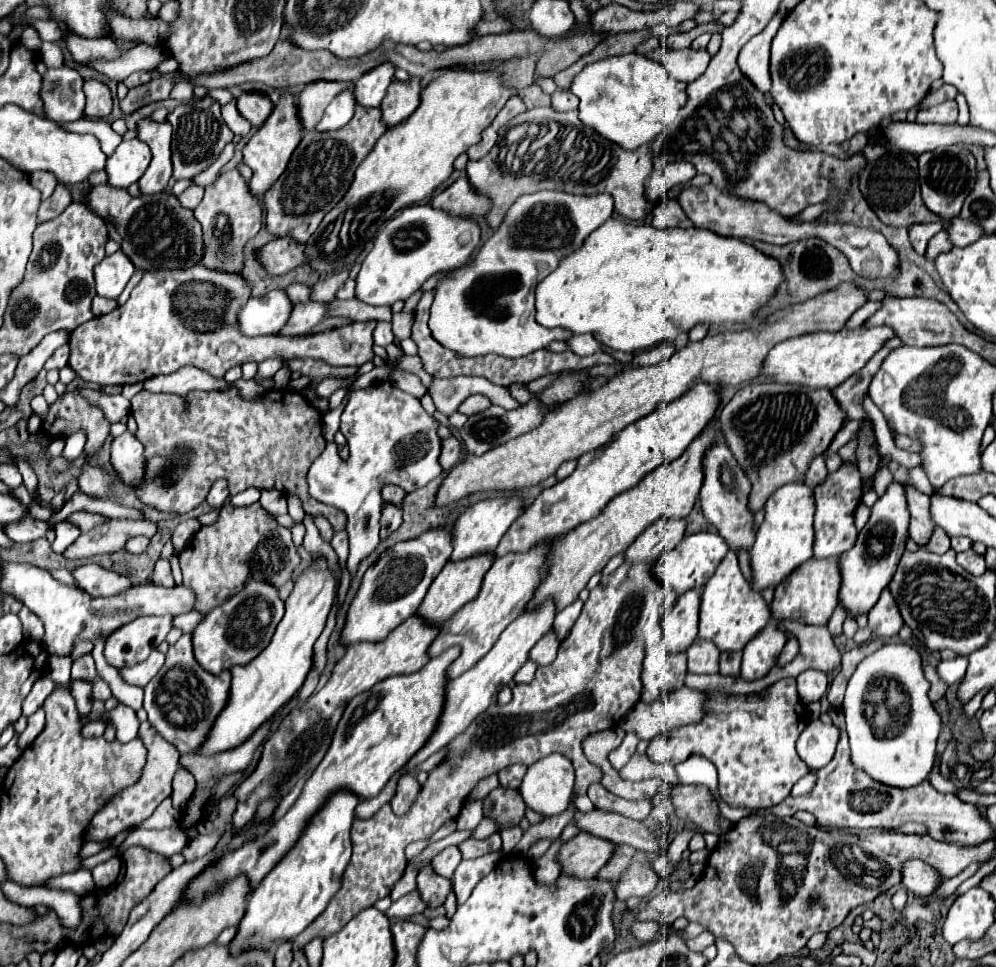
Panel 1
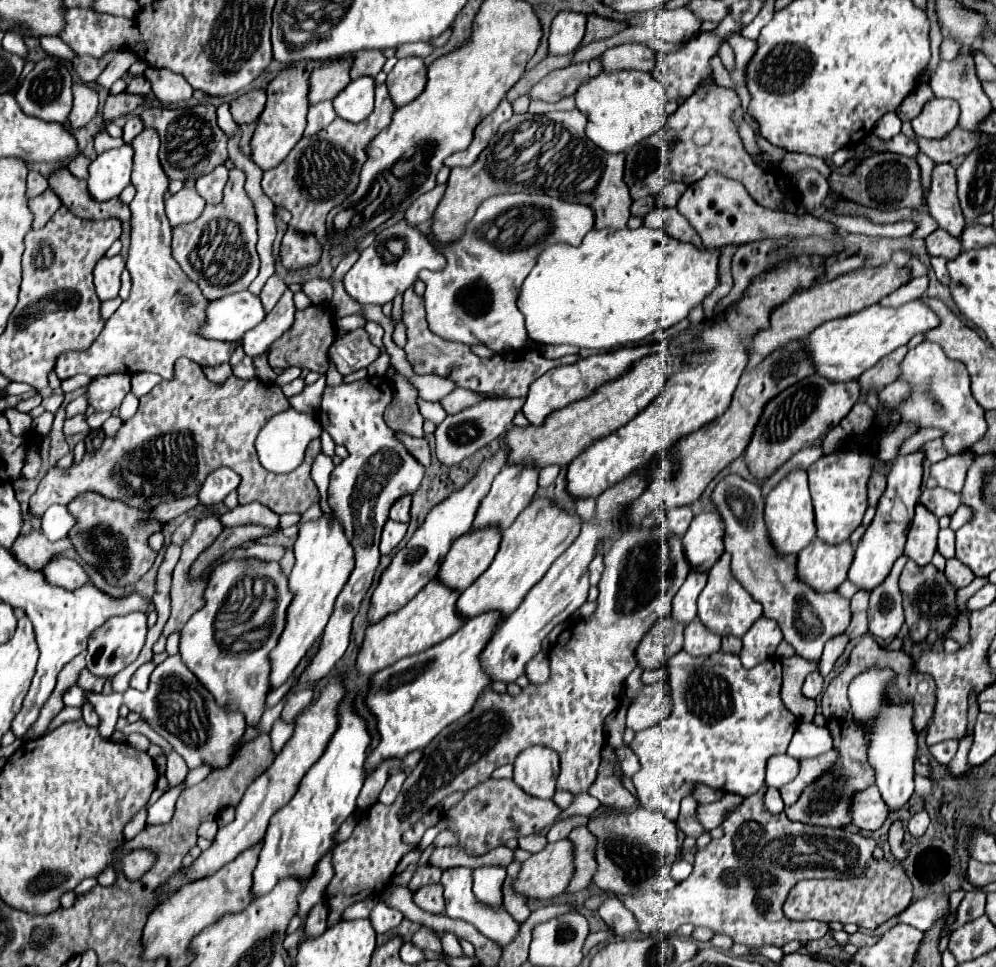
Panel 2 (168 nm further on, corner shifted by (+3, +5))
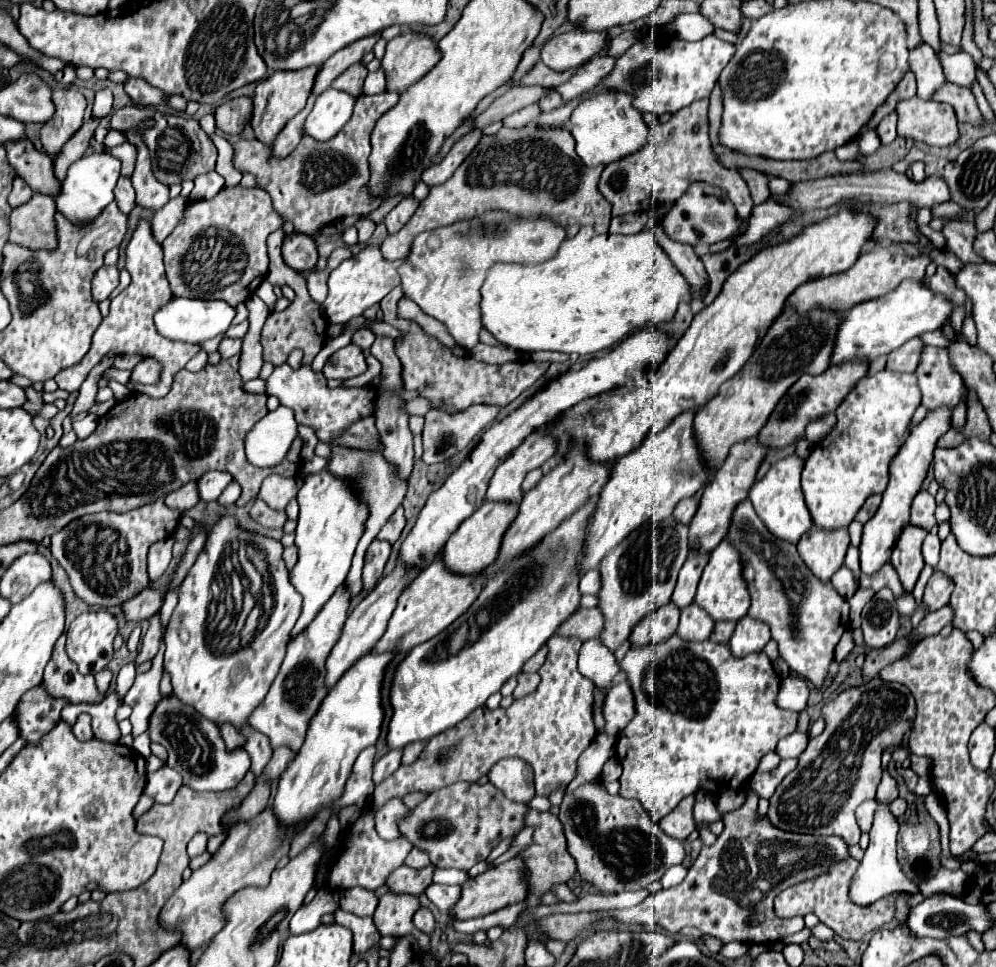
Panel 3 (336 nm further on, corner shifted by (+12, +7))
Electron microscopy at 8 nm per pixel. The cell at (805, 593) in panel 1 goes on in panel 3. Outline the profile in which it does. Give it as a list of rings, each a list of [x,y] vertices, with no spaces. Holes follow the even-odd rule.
[[[811,526],[809,532],[805,532],[797,542],[799,556],[803,558],[807,568],[823,582],[829,580],[843,566],[847,548],[849,548],[847,528],[825,530]]]

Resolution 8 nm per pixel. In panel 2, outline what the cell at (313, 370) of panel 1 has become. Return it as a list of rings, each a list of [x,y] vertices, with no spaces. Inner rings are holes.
[[[310,306],[302,312],[296,312],[296,322],[294,326],[272,344],[272,352],[268,356],[268,362],[272,368],[290,368],[290,366],[298,366],[298,368],[308,368],[314,372],[324,374],[330,364],[328,364],[328,348],[334,342],[336,330],[334,330],[334,316],[330,312],[328,306]],[[312,334],[318,334],[316,338]]]

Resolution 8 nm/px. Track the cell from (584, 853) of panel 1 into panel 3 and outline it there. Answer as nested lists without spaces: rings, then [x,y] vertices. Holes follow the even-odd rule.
[[[513,858],[505,864],[489,868],[487,872],[479,874],[477,878],[467,880],[467,884],[463,884],[461,898],[457,900],[455,908],[449,910],[449,916],[453,916],[457,920],[469,920],[469,918],[485,916],[485,914],[495,912],[499,908],[505,908],[509,904],[521,902],[527,896],[527,888],[523,884],[523,870],[525,870],[525,864],[521,862],[521,858]]]

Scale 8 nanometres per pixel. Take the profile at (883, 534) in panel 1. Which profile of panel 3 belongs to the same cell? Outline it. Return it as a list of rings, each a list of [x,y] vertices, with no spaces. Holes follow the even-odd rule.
[[[935,408],[935,412],[927,412],[927,416],[915,424],[893,458],[889,466],[889,484],[887,490],[883,492],[883,502],[875,516],[863,526],[863,538],[861,538],[861,572],[863,574],[875,574],[883,564],[889,562],[889,556],[893,552],[893,546],[901,534],[901,530],[909,524],[909,510],[915,494],[921,490],[923,480],[927,476],[927,470],[933,460],[933,450],[937,448],[939,436],[943,436],[951,428],[951,412],[949,408]]]

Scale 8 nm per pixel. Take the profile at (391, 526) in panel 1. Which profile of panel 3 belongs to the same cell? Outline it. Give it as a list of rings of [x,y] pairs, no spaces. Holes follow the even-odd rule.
[[[373,540],[371,546],[367,548],[365,554],[365,566],[363,566],[363,590],[361,594],[367,594],[375,588],[375,584],[379,582],[383,568],[389,560],[391,554],[391,544],[385,540]]]

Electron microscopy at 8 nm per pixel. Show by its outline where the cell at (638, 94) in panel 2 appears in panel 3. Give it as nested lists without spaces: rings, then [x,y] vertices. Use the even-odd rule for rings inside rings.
[[[601,92],[591,100],[581,102],[569,120],[571,136],[575,138],[577,156],[585,166],[607,166],[631,152],[637,152],[647,142],[649,128],[645,126],[639,110],[631,106],[631,94]]]

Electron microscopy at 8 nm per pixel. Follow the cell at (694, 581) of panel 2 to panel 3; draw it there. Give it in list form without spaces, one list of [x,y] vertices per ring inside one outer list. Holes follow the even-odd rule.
[[[695,550],[689,552],[687,562],[683,564],[679,578],[677,578],[677,586],[675,586],[675,592],[673,592],[673,598],[671,598],[673,604],[677,604],[679,608],[685,608],[693,602],[695,590],[697,590],[697,584],[701,580],[701,572],[703,572],[707,560],[709,560],[709,556],[703,556]]]

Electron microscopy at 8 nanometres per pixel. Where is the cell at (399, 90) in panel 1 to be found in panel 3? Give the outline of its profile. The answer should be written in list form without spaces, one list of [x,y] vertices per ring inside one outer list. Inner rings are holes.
[[[405,30],[387,42],[381,66],[387,76],[387,90],[403,92],[427,74],[441,58],[441,52],[427,34]]]

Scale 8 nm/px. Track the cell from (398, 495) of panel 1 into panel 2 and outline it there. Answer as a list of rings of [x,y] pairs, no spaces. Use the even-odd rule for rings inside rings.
[[[404,496],[404,498],[398,498],[394,504],[392,504],[392,510],[390,510],[390,518],[392,520],[398,520],[398,522],[408,522],[410,516],[408,516],[408,510],[410,510],[410,496]]]

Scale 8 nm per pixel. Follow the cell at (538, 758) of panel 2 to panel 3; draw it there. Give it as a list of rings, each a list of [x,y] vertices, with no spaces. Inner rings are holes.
[[[503,758],[487,774],[489,782],[495,784],[509,800],[529,802],[535,796],[531,766],[521,758]]]

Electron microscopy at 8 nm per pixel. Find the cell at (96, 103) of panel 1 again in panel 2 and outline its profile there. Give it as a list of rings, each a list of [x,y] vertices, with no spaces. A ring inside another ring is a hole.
[[[74,84],[74,108],[68,116],[72,128],[86,126],[98,112],[98,92],[88,84]]]

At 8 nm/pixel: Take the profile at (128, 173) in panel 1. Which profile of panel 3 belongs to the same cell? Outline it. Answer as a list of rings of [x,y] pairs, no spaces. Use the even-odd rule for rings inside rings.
[[[105,152],[83,156],[77,162],[73,162],[61,184],[61,192],[55,196],[57,212],[61,212],[67,220],[71,220],[79,228],[89,226],[107,208],[107,204],[113,202],[113,188],[119,178],[119,170],[121,162]]]

